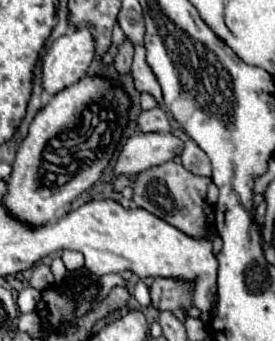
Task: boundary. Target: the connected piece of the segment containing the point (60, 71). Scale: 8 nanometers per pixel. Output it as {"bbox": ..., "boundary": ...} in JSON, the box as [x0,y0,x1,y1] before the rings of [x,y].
{"bbox":[42,26,94,94],"boundary":[[[88,26],[60,36],[42,58],[42,88],[58,94],[78,82],[94,60],[94,36]]]}

